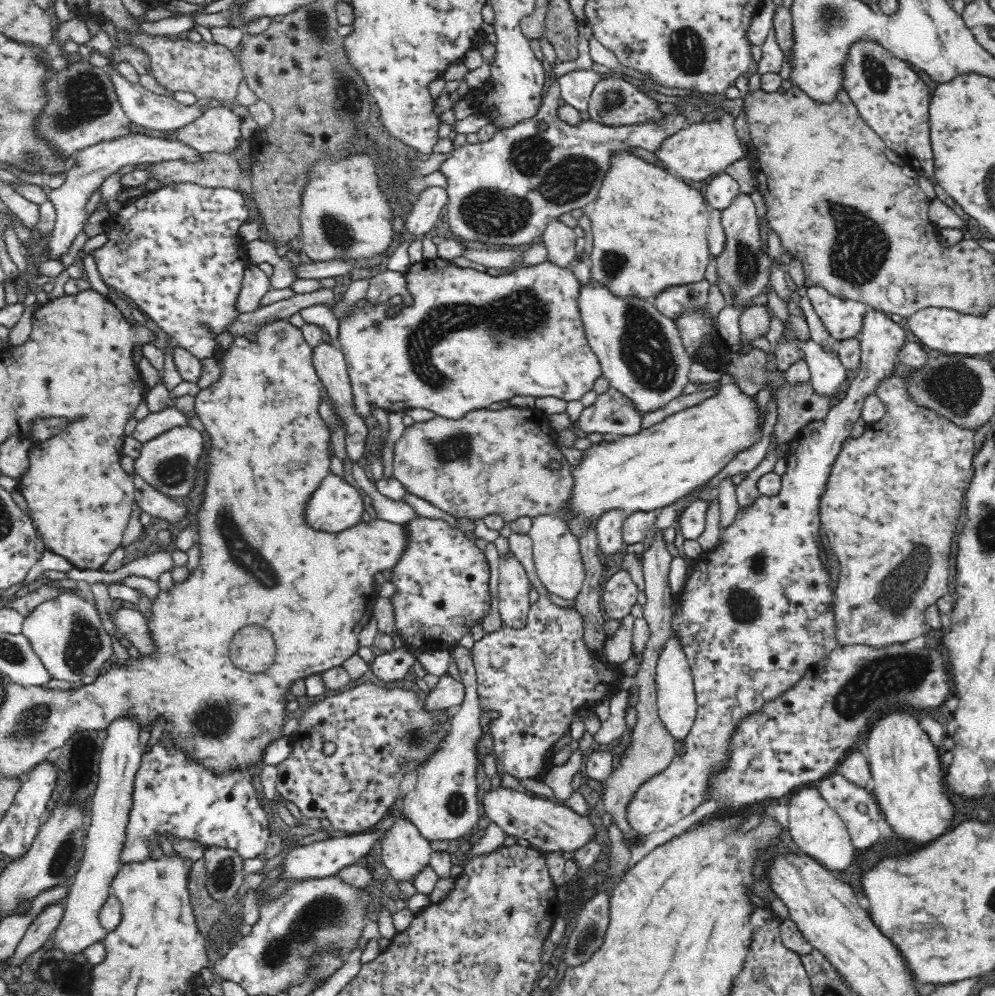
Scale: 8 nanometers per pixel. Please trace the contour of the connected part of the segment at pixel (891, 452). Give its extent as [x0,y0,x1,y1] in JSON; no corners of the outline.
[821,368,974,646]

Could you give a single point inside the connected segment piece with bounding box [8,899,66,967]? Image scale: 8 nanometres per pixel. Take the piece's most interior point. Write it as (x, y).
(47, 920)

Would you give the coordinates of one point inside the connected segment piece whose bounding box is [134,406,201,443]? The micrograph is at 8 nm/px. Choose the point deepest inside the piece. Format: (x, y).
(155, 424)

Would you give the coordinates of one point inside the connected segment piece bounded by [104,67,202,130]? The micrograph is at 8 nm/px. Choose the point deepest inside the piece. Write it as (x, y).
(145, 108)

